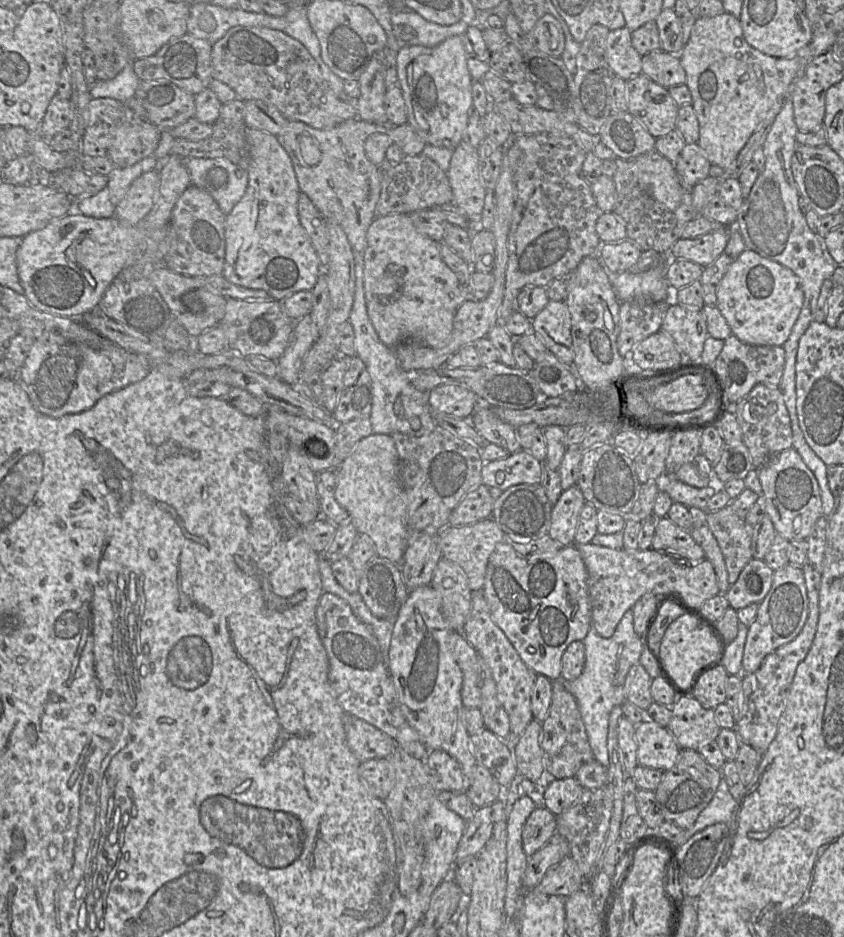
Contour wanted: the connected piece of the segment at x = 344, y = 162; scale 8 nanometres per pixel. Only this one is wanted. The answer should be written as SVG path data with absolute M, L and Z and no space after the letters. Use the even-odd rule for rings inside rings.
M359 117L346 120L330 129L316 129L300 121L288 120L286 126L277 135L279 143L291 158L301 192L309 197L327 221L335 222L343 229L354 253L364 252L367 246L366 235L368 228L375 217L377 217L375 209L381 192L379 169L366 156L364 145L370 135L378 132L389 135L393 143L399 146L405 155L420 155L426 145L421 136L408 123L402 125L393 125L391 122L388 124L376 124L364 121ZM301 135L309 135L315 138L319 144L321 159L314 166L308 166L302 160L299 146L299 136Z

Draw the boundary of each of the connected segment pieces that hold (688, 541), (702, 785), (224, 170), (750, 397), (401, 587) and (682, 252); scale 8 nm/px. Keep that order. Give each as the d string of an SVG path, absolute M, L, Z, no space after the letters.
M666 516L658 520L651 549L678 554L691 561L706 559L703 549L695 542L690 531L677 526Z
M681 749L677 762L671 769L663 771L661 782L654 791L665 820L682 829L693 826L699 814L707 807L715 795L721 779L721 770L712 767L697 750Z
M182 158L191 183L208 192L227 215L243 197L248 185L247 170L227 158Z
M759 383L736 404L731 405L742 430L742 441L747 446L752 463L760 468L779 452L793 447L790 415L783 394L776 386Z
M376 555L365 568L359 572L358 594L375 617L384 620L395 620L400 608L407 600L411 590L404 582L399 564Z
M722 226L696 238L676 241L669 255L671 258L687 259L705 268L724 253L729 237L730 229Z

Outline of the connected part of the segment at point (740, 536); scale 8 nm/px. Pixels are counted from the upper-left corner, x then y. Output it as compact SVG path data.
M731 504L707 513L707 525L724 557L728 582L731 586L736 582L743 568L753 559L752 525L738 516Z

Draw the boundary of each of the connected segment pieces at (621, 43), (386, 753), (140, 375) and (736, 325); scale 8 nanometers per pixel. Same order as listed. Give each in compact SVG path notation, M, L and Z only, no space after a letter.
M628 28L611 30L606 38L606 58L615 76L626 81L642 74L642 56L636 51Z
M344 714L346 742L361 761L389 757L398 747L387 734L354 716Z
M35 340L16 379L39 412L60 418L91 409L103 396L143 380L150 369L147 356L128 352L110 340L99 349Z
M745 250L736 257L717 289L716 307L731 328L732 335L740 341L755 346L783 346L790 336L801 312L804 293L798 276L789 268Z

